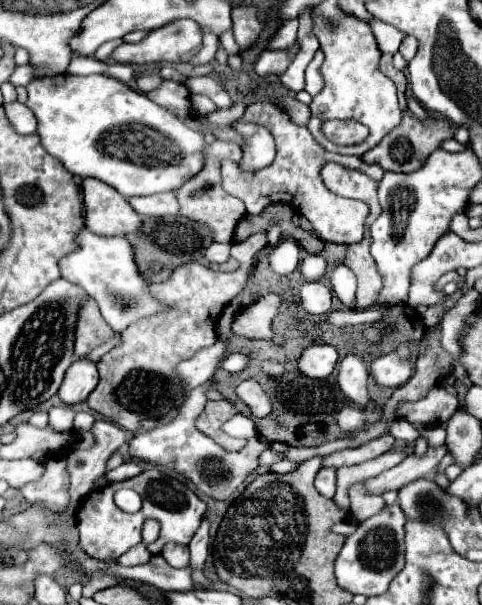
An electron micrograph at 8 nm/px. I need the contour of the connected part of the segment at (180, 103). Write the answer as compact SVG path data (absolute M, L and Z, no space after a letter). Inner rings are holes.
M162 81L162 85L150 93L146 93L152 101L166 107L168 111L176 113L180 119L192 119L192 105L190 95L184 83L176 81Z

